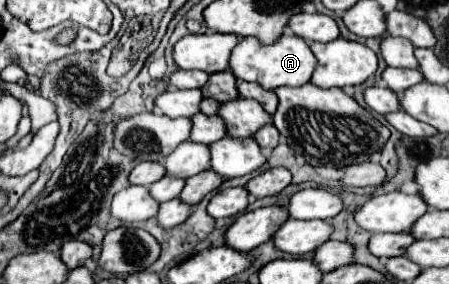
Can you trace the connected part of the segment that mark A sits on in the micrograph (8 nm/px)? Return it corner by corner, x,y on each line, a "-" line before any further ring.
288,33
282,35
274,45
262,45
254,37
242,37
230,57
230,69
236,75
236,79
256,81
264,89
276,89
280,85
304,85
310,81
314,67
316,67
316,59
308,43

